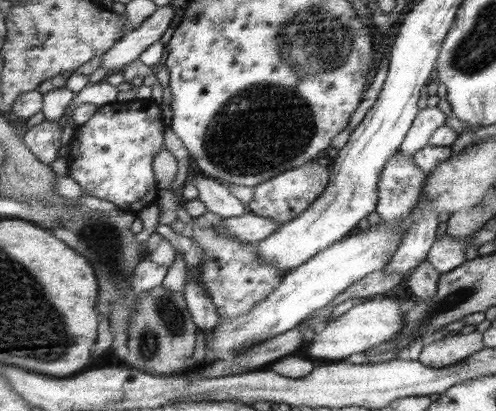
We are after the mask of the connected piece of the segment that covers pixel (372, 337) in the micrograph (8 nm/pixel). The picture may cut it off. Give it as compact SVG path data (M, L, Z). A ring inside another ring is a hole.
M396 297L367 298L349 309L334 321L325 322L303 347L308 358L321 358L330 362L344 361L352 354L360 354L378 348L395 338L405 326L405 307Z

